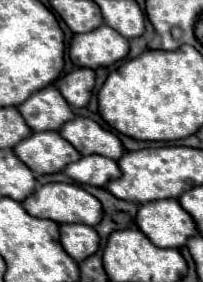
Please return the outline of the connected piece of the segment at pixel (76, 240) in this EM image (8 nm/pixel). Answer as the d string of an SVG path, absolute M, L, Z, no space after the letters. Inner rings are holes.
M62 224L60 226L60 242L70 258L76 262L86 260L98 250L98 234L92 226L86 224Z

